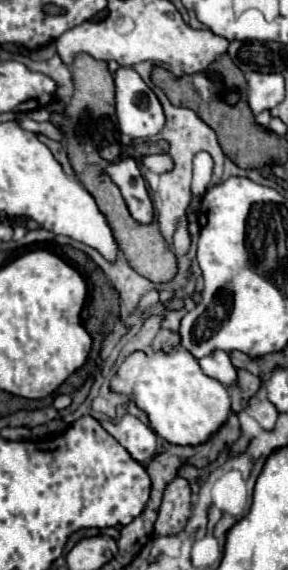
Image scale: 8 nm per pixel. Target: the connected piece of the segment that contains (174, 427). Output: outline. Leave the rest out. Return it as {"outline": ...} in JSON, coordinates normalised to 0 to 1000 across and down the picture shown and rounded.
{"outline":[[[587,612],[587,616],[524,616],[524,619],[497,619],[497,616],[462,616],[406,647],[406,654],[385,661],[385,686],[413,689],[413,693],[441,693],[490,721],[510,725],[510,735],[531,749],[531,756],[566,767],[580,777],[601,781],[691,781],[712,777],[795,732],[802,725],[802,704],[795,704],[795,689],[788,679],[767,675],[760,668],[747,668],[740,661],[719,661],[684,630],[663,626],[663,619],[649,619],[642,612]]]}

